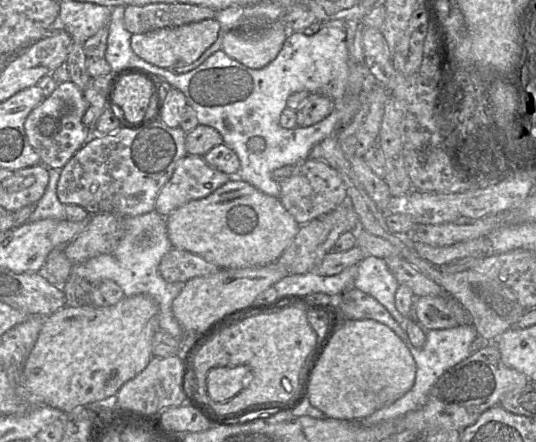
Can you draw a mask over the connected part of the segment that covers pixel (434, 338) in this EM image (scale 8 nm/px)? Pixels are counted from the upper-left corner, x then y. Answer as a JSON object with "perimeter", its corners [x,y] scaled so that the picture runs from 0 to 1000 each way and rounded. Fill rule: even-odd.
{"perimeter":[[[860,735],[836,744],[813,744],[802,747],[799,742],[787,742],[795,774],[789,785],[774,787],[763,767],[752,767],[750,771],[761,785],[776,824],[776,851],[771,876],[754,891],[748,900],[715,921],[694,939],[677,950],[647,950],[657,955],[670,955],[677,964],[698,964],[701,959],[741,946],[765,930],[785,925],[797,910],[800,887],[813,862],[841,830],[849,828],[856,819],[869,812],[879,803],[879,778],[890,762],[892,753],[884,738]]]}

